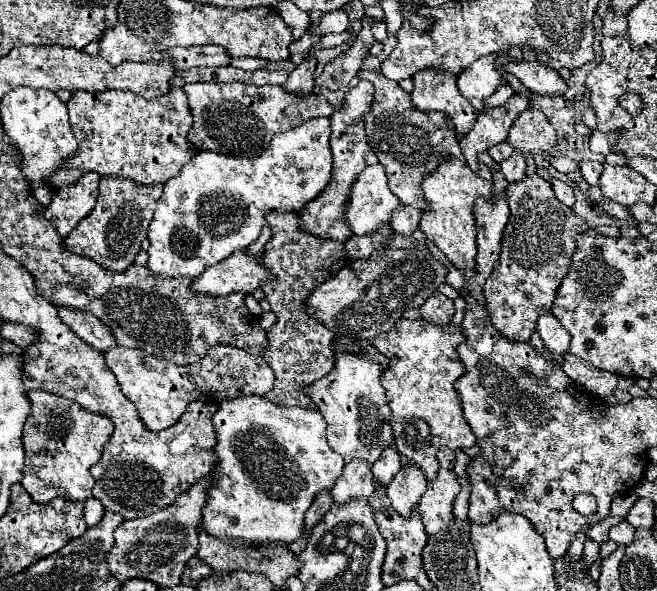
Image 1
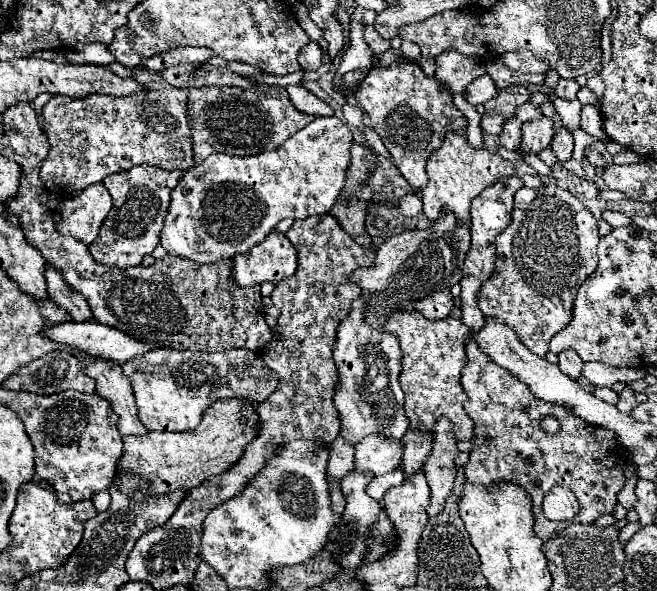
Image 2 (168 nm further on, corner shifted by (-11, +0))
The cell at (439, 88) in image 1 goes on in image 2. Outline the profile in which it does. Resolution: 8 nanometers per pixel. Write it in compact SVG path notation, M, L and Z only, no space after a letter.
M448 50L436 56L436 78L450 92L462 94L464 88L482 74L486 74L486 68L484 68L484 60L480 58L464 56L456 50Z

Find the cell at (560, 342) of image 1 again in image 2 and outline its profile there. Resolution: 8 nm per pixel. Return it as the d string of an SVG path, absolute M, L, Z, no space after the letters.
M562 352L558 358L560 358L560 364L558 364L560 370L564 374L568 374L568 378L572 378L572 380L580 380L584 360L580 360L580 356L576 356L572 352Z

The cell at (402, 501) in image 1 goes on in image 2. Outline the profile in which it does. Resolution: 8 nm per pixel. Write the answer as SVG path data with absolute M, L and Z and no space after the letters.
M408 426L408 432L402 436L402 444L402 470L406 472L406 476L410 476L412 472L422 468L424 456L428 456L428 452L432 450L432 436L430 432L420 432L420 428L414 430L412 426Z

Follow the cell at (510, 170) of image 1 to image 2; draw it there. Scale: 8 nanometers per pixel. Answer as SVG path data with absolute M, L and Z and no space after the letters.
M548 116L530 120L522 124L522 150L538 154L540 150L550 146L550 140L554 136L554 122Z

